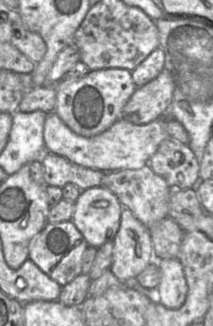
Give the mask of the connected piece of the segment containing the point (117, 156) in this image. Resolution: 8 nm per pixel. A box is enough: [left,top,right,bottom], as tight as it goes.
[43,111,172,173]

